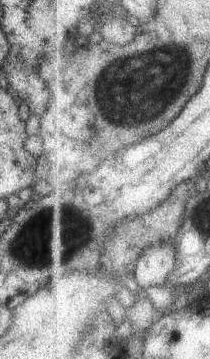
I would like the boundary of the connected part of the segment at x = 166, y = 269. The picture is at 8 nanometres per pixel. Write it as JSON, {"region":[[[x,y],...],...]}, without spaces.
{"region":[[[158,243],[150,247],[140,258],[134,281],[147,290],[156,286],[167,286],[178,265],[175,244]]]}

